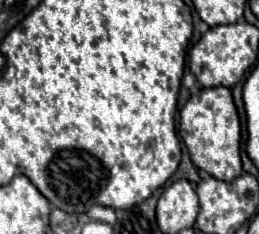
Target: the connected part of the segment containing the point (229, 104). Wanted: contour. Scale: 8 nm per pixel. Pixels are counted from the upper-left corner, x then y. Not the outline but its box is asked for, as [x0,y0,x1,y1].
[179,86,241,182]

